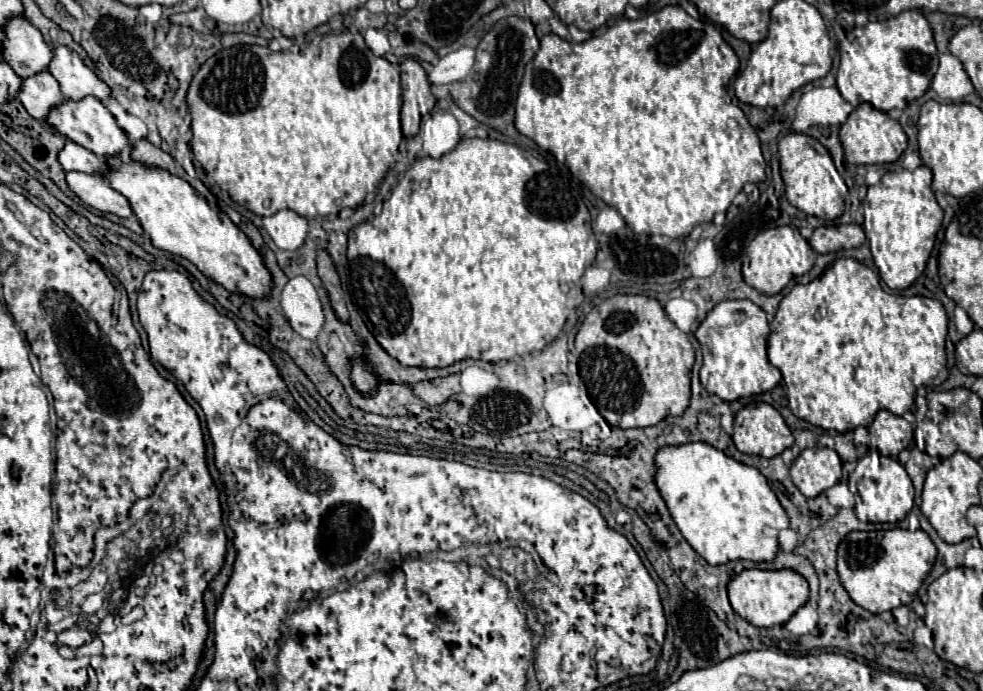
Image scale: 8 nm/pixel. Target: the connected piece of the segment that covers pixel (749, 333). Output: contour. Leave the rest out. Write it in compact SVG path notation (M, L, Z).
M751 300L719 302L695 330L695 338L699 340L703 352L703 388L725 402L733 402L753 394L763 394L775 388L781 382L781 372L767 360L769 332L771 330L765 312Z

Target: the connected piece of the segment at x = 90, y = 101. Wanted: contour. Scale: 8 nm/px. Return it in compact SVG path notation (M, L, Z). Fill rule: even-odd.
M85 96L81 100L65 100L63 104L55 106L49 114L47 114L47 124L59 132L61 136L65 136L67 140L73 140L75 144L89 148L91 152L99 154L99 156L121 156L121 152L127 148L129 140L125 136L125 132L117 126L113 114L93 96Z

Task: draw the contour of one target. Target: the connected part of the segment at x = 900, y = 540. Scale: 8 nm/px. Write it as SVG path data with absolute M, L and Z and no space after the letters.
M879 530L879 532L851 532L839 544L837 572L849 596L873 614L889 612L897 606L911 604L923 580L935 564L937 548L923 530Z

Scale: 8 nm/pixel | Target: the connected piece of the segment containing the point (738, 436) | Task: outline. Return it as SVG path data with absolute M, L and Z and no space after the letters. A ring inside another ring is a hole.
M765 402L749 404L735 414L735 432L731 438L739 452L757 454L757 456L765 456L765 458L779 456L785 448L793 446L793 436L791 436L791 430L787 428L783 416Z

